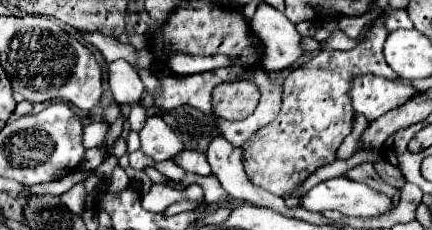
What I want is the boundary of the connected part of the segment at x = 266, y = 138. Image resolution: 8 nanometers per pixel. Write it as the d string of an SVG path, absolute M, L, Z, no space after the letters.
M379 30L363 48L321 50L313 60L293 68L283 82L283 106L277 120L263 126L247 144L243 144L243 166L249 180L271 194L285 196L319 166L331 164L343 138L353 126L353 108L349 100L349 82L359 74L399 78L383 60L383 40L387 32Z

